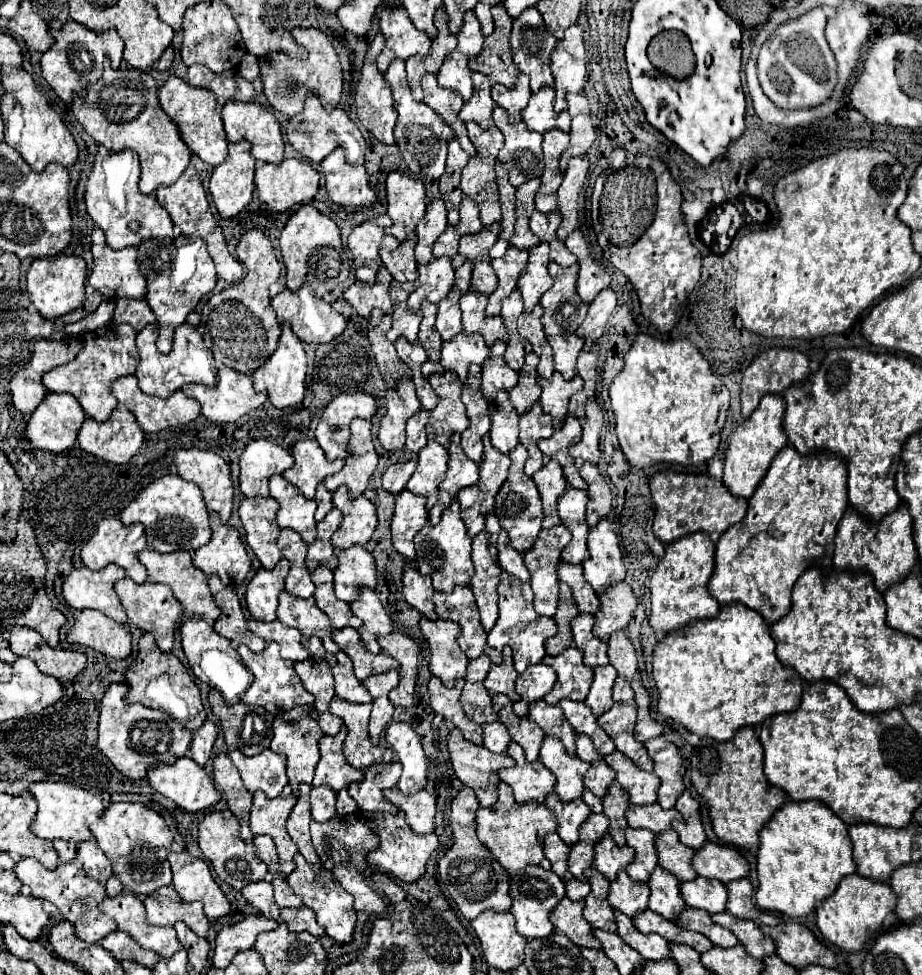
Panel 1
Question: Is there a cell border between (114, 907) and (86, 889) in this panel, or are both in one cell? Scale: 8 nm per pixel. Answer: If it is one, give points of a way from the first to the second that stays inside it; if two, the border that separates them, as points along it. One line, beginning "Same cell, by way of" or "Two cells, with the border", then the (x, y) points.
Two cells, with the border (107, 897), (102, 900), (99, 907), (104, 914), (107, 914), (116, 921), (117, 931)

